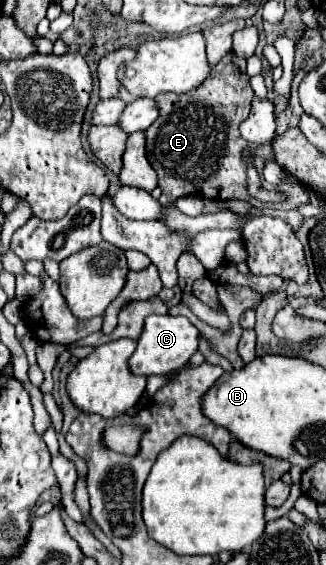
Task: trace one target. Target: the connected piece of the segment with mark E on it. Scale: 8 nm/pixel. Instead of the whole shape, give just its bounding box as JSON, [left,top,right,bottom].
[145,52,309,210]

